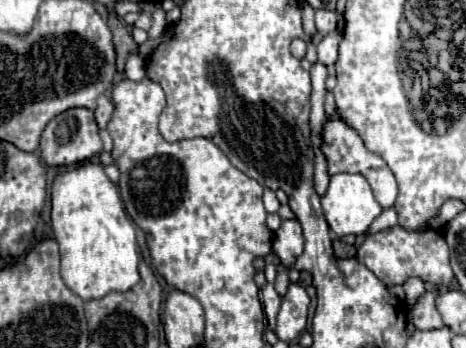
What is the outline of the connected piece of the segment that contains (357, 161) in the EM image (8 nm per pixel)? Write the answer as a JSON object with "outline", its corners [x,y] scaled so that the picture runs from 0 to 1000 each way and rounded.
{"outline":[[[721,328],[695,356],[691,402],[695,402],[691,425],[695,425],[700,460],[704,460],[704,494],[708,500],[721,500],[721,494],[773,494],[790,517],[811,586],[824,603],[845,592],[854,534],[850,534],[850,511],[841,506],[837,483],[824,471],[824,460],[815,448],[807,448],[803,437],[790,437],[790,425],[781,425],[781,408],[773,402],[773,391],[755,368],[747,368]]]}

